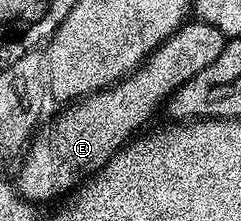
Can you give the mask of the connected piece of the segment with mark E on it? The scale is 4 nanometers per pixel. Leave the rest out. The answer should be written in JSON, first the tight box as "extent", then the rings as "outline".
{"extent":[17,21,225,205],"outline":[[[188,21],[175,34],[166,39],[157,50],[152,51],[151,56],[145,59],[132,75],[125,76],[119,82],[106,87],[104,91],[95,91],[92,95],[66,104],[62,108],[63,112],[52,123],[44,122],[38,128],[34,138],[30,140],[21,159],[23,164],[19,167],[19,179],[17,178],[19,196],[28,203],[42,205],[42,203],[49,202],[50,199],[57,198],[58,195],[66,196],[74,192],[80,184],[98,173],[132,136],[144,130],[142,127],[154,117],[155,110],[158,107],[160,110],[178,87],[185,85],[193,77],[197,77],[201,69],[213,65],[213,61],[221,57],[224,42],[225,37],[221,29],[202,21]]]}

